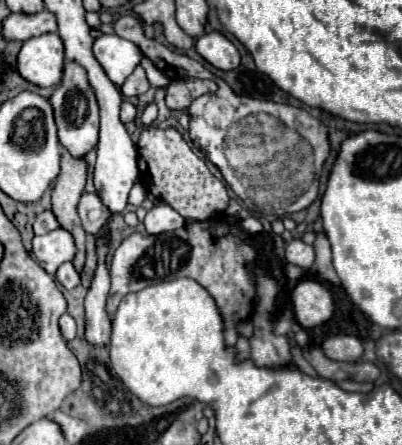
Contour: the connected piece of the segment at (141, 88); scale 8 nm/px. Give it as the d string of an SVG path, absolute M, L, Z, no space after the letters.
M138 66L138 68L128 76L128 80L122 84L120 92L126 94L126 96L134 96L134 94L146 92L148 88L150 88L150 84L148 84L148 78L146 78L146 72L144 72L142 66Z

